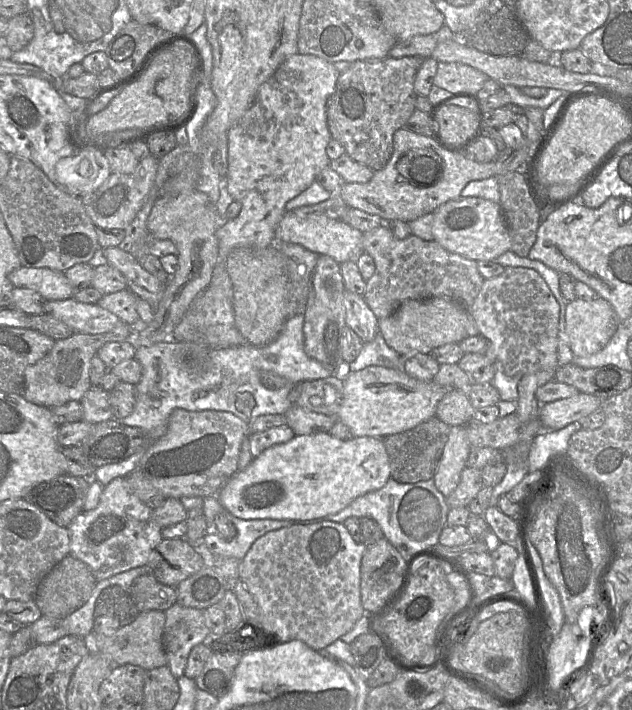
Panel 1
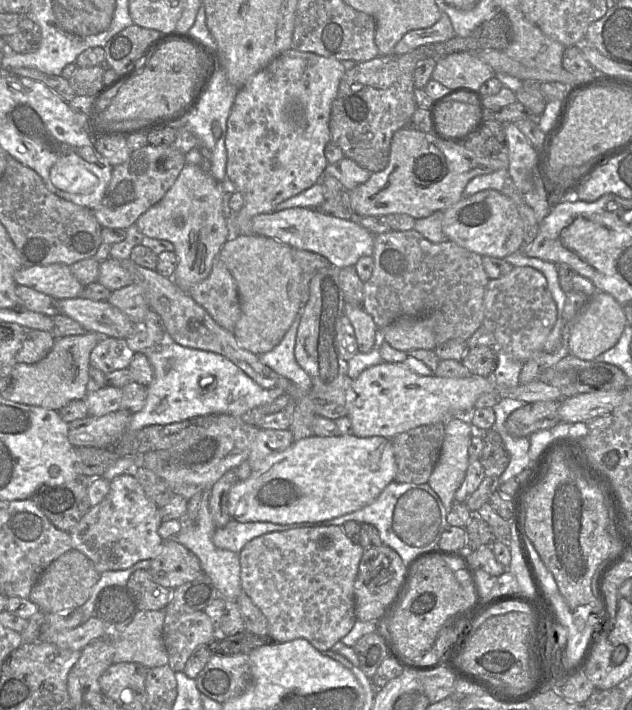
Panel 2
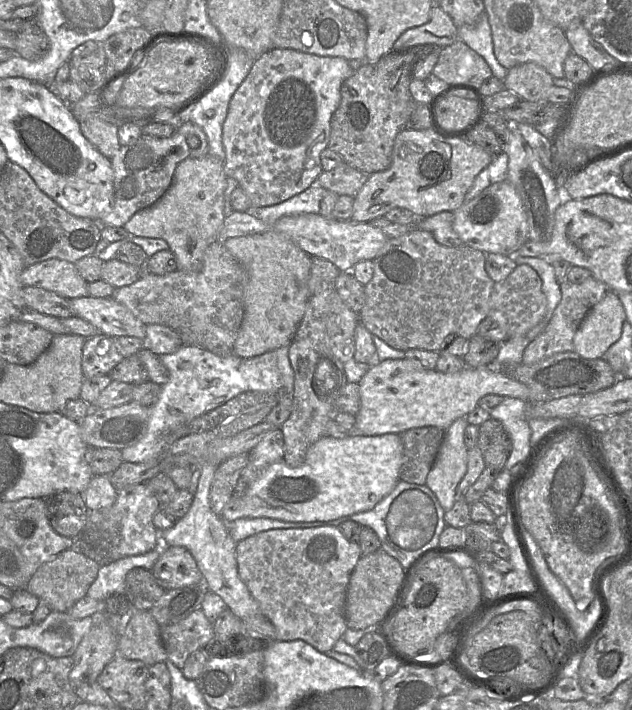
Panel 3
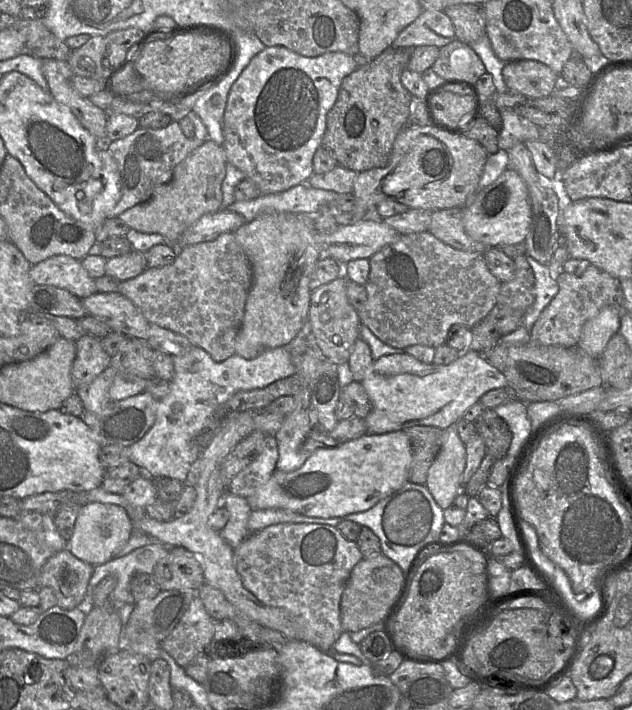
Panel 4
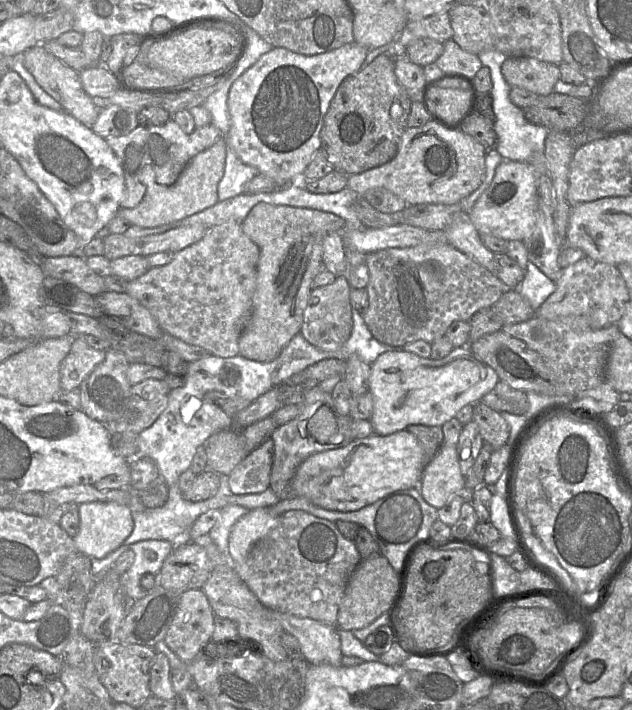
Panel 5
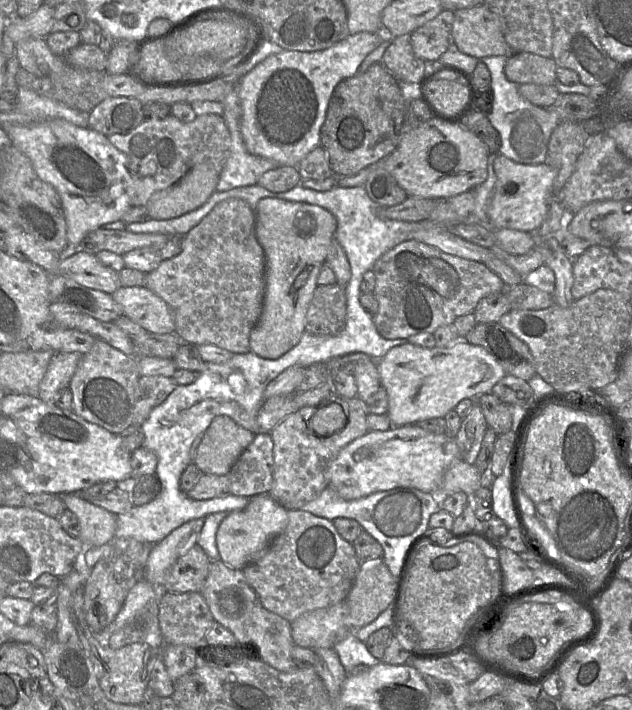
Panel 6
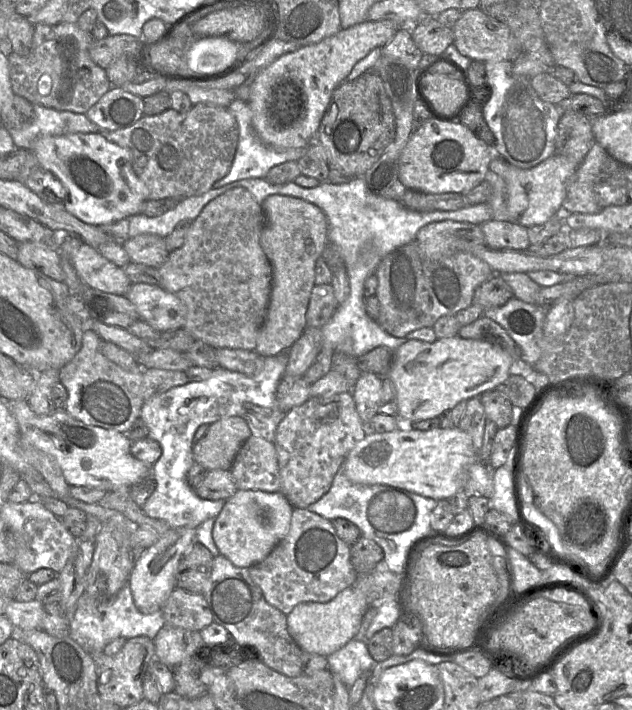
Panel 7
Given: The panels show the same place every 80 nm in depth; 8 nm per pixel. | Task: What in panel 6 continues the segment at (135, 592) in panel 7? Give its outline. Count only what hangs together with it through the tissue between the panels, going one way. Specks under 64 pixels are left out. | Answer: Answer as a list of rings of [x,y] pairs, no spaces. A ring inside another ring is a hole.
[[[205,518],[191,520],[173,530],[163,540],[153,545],[144,566],[143,580],[162,587],[174,562],[197,544]]]

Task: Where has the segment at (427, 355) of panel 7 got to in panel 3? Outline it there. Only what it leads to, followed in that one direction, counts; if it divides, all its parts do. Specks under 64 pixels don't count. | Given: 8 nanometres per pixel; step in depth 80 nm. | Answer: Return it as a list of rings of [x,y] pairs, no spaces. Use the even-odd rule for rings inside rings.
[[[407,358],[375,361],[358,382],[361,405],[355,415],[354,433],[375,436],[401,435],[419,427],[434,426],[446,430],[456,419],[466,417],[478,406],[480,398],[498,394],[528,401],[529,388],[503,370],[492,366],[466,366],[455,373],[424,369]]]

